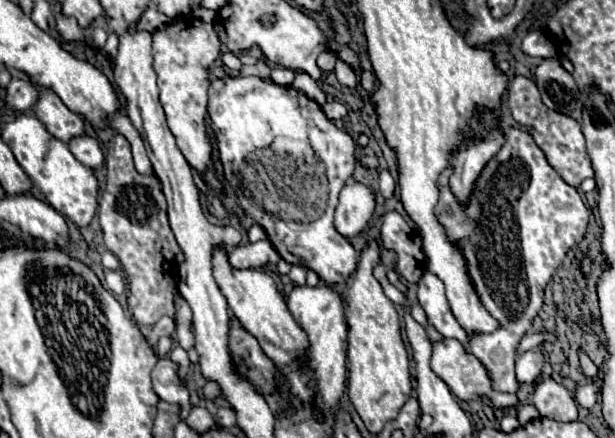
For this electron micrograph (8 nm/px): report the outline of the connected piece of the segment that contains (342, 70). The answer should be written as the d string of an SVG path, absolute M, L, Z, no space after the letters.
M338 59L335 68L334 74L338 82L347 88L356 87L358 84L358 76L350 66Z

